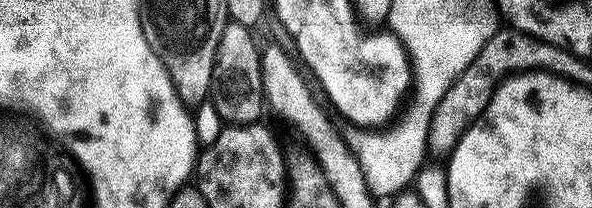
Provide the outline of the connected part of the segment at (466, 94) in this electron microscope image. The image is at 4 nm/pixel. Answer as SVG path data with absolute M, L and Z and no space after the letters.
M511 25L505 28L505 31L504 28L498 29L494 37L478 49L478 57L474 57L474 61L470 61L470 65L466 65L464 72L452 82L450 89L442 93L428 126L428 151L431 154L444 157L451 152L464 132L487 112L498 81L530 71L546 71L550 43L518 31Z

